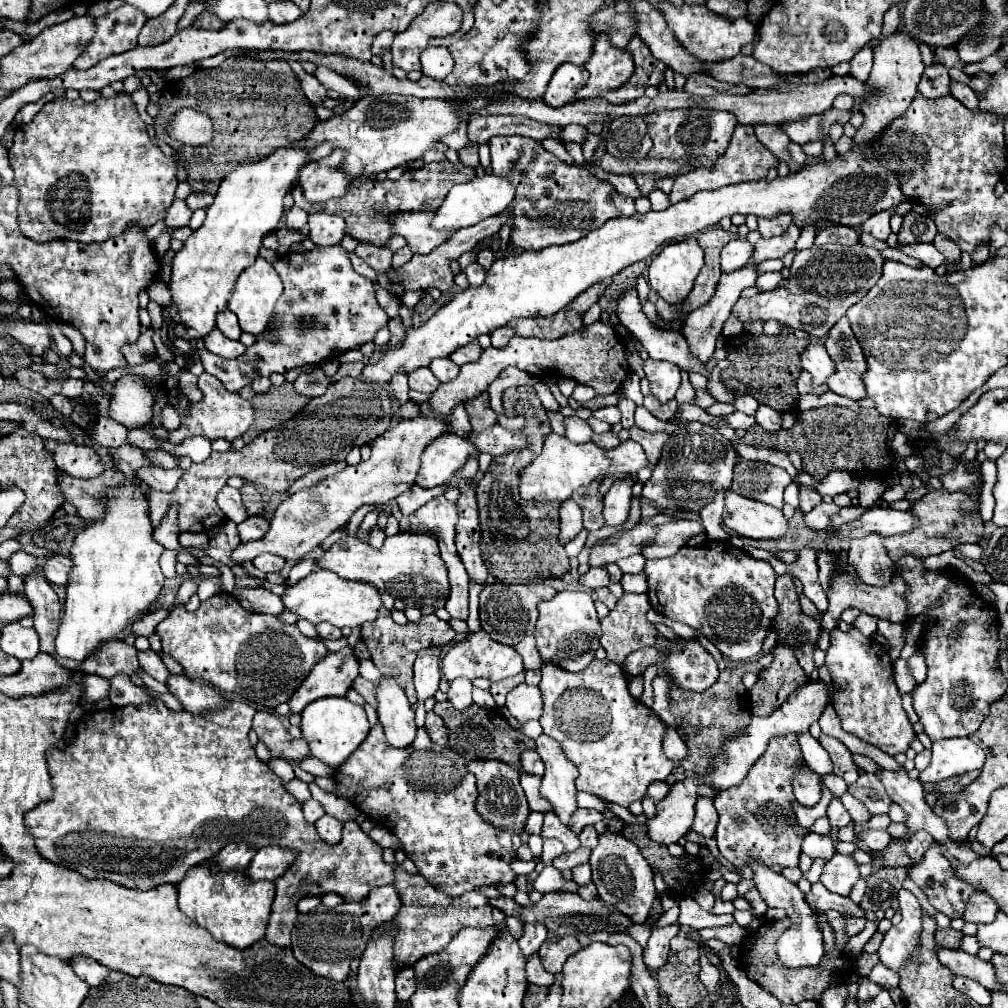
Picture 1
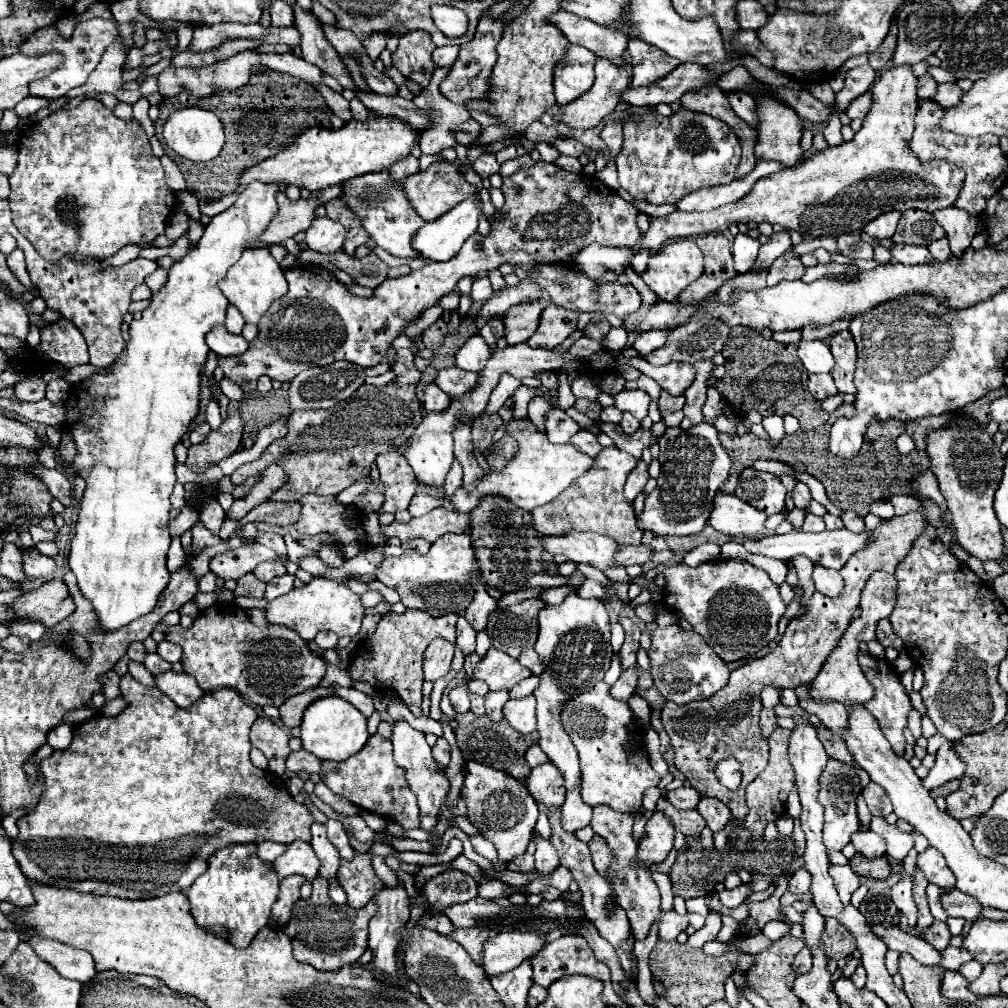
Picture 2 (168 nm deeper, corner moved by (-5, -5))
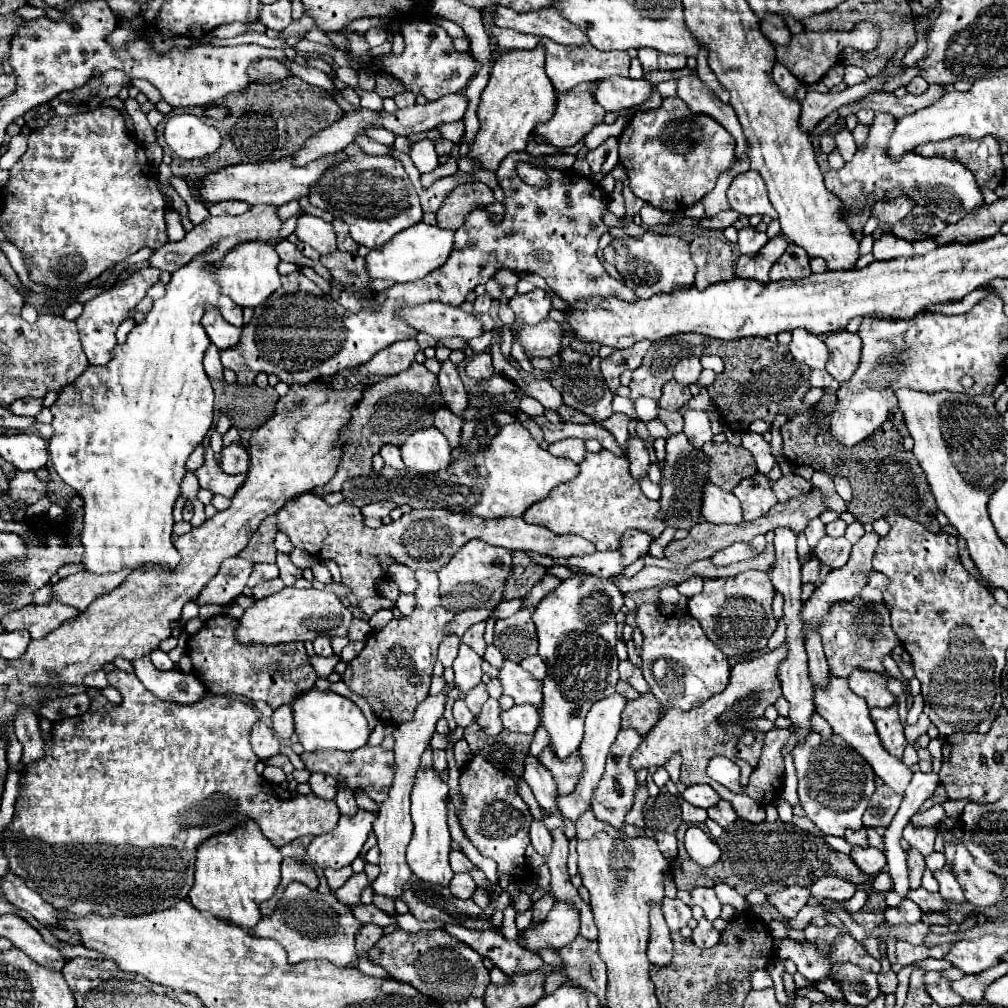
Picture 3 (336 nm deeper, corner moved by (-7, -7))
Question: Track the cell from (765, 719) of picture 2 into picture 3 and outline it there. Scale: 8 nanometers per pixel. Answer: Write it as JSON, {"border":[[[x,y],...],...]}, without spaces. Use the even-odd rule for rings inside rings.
{"border":[[[749,730],[739,746],[737,746],[737,756],[743,758],[745,762],[749,762],[751,766],[757,766],[759,758],[761,758],[761,750],[763,750],[763,742],[765,742],[765,732],[757,732],[757,730]]]}

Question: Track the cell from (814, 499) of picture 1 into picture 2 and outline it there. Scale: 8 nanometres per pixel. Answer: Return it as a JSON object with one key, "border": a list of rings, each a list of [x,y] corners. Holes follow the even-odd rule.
{"border":[[[797,482],[795,488],[793,488],[793,494],[791,494],[795,506],[799,508],[807,508],[809,502],[811,502],[811,494],[809,494],[809,488],[803,484],[803,482]]]}

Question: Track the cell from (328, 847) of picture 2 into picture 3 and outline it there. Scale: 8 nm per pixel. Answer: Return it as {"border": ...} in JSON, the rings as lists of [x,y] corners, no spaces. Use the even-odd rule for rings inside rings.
{"border":[[[301,836],[301,838],[297,838],[297,840],[293,840],[293,842],[285,844],[285,846],[281,846],[279,848],[281,856],[283,858],[301,858],[303,852],[305,852],[305,848],[307,848],[307,844],[311,842],[311,838],[313,836]]]}

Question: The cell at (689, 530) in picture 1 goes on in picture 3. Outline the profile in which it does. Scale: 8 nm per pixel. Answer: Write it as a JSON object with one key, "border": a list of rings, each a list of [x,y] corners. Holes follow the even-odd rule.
{"border":[[[607,550],[607,552],[595,552],[589,556],[579,558],[567,558],[567,566],[573,572],[589,572],[597,578],[609,578],[623,574],[623,554],[619,550]]]}

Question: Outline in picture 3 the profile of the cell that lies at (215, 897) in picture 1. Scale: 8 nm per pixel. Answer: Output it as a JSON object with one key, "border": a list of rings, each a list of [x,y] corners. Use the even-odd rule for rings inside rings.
{"border":[[[251,820],[239,830],[233,828],[229,834],[213,836],[197,850],[195,884],[189,890],[189,902],[201,912],[209,912],[235,926],[251,930],[261,920],[259,904],[269,900],[281,882],[281,860],[279,850]]]}

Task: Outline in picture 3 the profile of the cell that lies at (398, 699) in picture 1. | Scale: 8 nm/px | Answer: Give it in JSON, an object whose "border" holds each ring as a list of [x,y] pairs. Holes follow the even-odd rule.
{"border":[[[433,766],[417,768],[413,790],[411,790],[411,816],[413,816],[415,832],[407,846],[407,864],[411,866],[417,878],[425,882],[441,884],[441,886],[447,886],[453,878],[453,870],[449,866],[451,836],[449,836],[449,826],[447,826],[447,792],[449,788],[441,772],[437,772]]]}

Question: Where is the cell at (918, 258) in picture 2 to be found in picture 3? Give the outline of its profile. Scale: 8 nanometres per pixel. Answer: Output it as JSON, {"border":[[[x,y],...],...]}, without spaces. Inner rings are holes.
{"border":[[[885,232],[881,240],[873,244],[875,260],[893,260],[901,256],[913,256],[913,244],[905,240],[897,240],[891,232]]]}

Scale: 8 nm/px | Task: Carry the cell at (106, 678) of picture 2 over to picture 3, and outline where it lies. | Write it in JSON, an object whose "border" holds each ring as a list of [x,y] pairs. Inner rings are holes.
{"border":[[[99,670],[99,672],[95,672],[95,674],[89,674],[89,676],[85,678],[85,686],[93,686],[93,688],[99,688],[99,690],[107,688],[107,686],[109,686],[107,674],[105,674],[103,670]]]}

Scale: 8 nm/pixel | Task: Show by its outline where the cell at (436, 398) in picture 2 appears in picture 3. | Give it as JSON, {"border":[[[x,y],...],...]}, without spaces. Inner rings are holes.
{"border":[[[447,408],[435,410],[435,422],[433,422],[433,426],[439,428],[439,430],[445,434],[445,438],[449,440],[449,444],[451,444],[453,448],[459,446],[463,422],[461,422],[453,412],[449,412]]]}

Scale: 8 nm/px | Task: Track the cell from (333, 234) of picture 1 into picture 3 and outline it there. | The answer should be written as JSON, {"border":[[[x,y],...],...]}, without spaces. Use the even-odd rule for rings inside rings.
{"border":[[[311,214],[299,216],[295,234],[299,236],[301,242],[309,244],[319,254],[331,254],[331,252],[337,250],[335,230],[333,230],[331,222],[327,222],[323,218],[317,218],[317,216],[311,216]]]}

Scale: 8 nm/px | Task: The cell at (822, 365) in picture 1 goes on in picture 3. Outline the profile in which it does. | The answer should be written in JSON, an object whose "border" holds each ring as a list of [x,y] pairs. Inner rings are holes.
{"border":[[[795,330],[793,340],[789,344],[789,350],[795,360],[805,362],[809,368],[823,370],[829,362],[829,350],[823,342],[823,338],[813,336],[805,330]]]}

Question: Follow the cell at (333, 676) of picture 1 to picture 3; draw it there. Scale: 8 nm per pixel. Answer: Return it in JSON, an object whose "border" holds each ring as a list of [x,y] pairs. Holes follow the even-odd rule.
{"border":[[[289,704],[279,706],[279,708],[273,712],[271,720],[273,720],[273,730],[275,730],[275,734],[277,734],[279,738],[283,738],[283,740],[289,740],[289,738],[291,738],[291,734],[295,732],[291,706],[289,706]]]}

